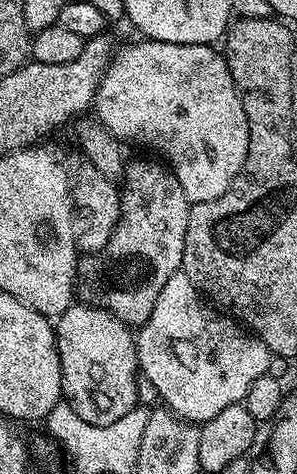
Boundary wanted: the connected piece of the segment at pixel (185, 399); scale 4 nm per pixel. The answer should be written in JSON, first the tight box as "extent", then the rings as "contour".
{"extent":[136,272,272,424],"contour":[[[181,272],[172,276],[156,299],[152,316],[136,334],[138,365],[143,379],[154,385],[154,390],[163,398],[165,409],[191,424],[201,424],[212,420],[216,412],[239,405],[245,399],[252,380],[271,373],[272,355],[259,338],[247,332],[233,317],[219,312],[192,284],[188,275]]]}

